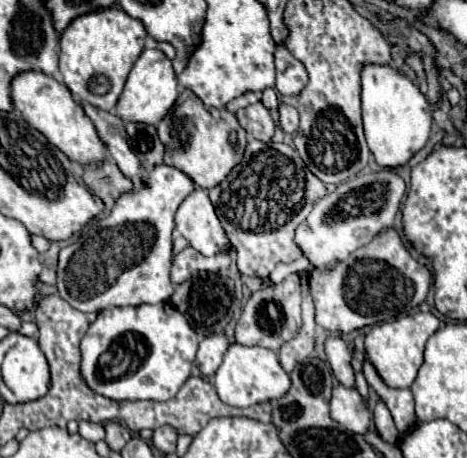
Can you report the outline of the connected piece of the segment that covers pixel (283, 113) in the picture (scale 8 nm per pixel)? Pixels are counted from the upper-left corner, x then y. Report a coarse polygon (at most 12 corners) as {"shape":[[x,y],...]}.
{"shape":[[280,105],[280,127],[284,133],[298,131],[298,111]]}

